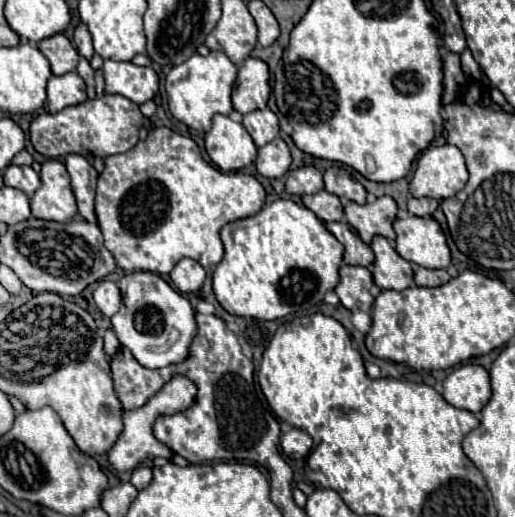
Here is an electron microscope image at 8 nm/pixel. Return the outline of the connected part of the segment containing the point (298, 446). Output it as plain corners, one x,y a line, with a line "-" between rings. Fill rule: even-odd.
292,428
290,432
282,434
280,444
282,444
284,454
288,458
292,458
292,460
304,458
312,450
312,438
304,430
300,430
300,428

